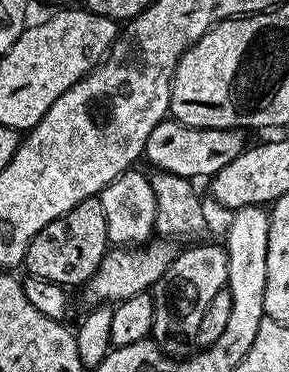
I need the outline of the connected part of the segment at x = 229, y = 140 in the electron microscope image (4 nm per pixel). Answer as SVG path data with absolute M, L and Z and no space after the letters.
M165 119L150 131L150 139L146 139L144 157L153 166L153 170L161 173L173 173L182 175L189 179L204 177L210 179L226 163L238 159L242 151L246 148L245 130L242 129L199 129L182 125L175 119Z

